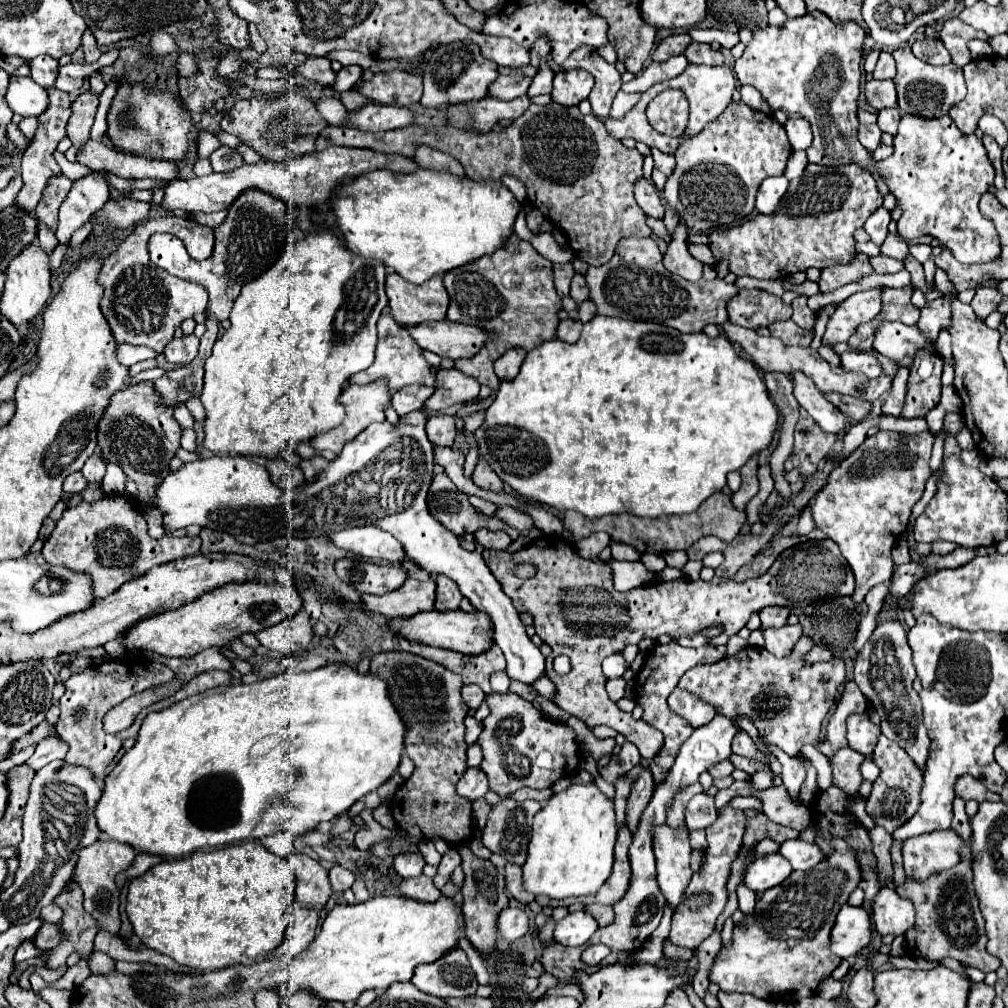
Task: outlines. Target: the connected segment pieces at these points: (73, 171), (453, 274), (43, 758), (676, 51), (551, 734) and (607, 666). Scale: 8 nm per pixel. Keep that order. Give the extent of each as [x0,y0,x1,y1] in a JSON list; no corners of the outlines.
[[54,151,94,179],[444,233,562,389],[26,737,66,769],[652,35,690,61],[478,693,580,797],[602,653,620,679]]

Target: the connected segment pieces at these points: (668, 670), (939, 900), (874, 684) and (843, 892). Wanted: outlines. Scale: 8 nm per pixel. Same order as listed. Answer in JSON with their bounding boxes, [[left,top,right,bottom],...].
[[636,641,724,783],[896,847,1002,973],[854,619,928,771],[708,839,860,1003]]

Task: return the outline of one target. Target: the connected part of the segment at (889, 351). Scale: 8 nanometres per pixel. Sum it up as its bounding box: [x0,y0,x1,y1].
[874,321,934,361]

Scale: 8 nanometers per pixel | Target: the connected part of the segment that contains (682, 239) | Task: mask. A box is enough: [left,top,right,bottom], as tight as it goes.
[664,225,704,281]

